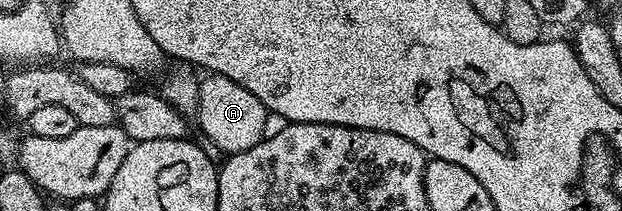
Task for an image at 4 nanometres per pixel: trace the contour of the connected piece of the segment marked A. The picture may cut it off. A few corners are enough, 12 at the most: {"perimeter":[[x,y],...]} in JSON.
{"perimeter":[[221,74],[199,82],[195,112],[218,152],[264,138],[259,97]]}

